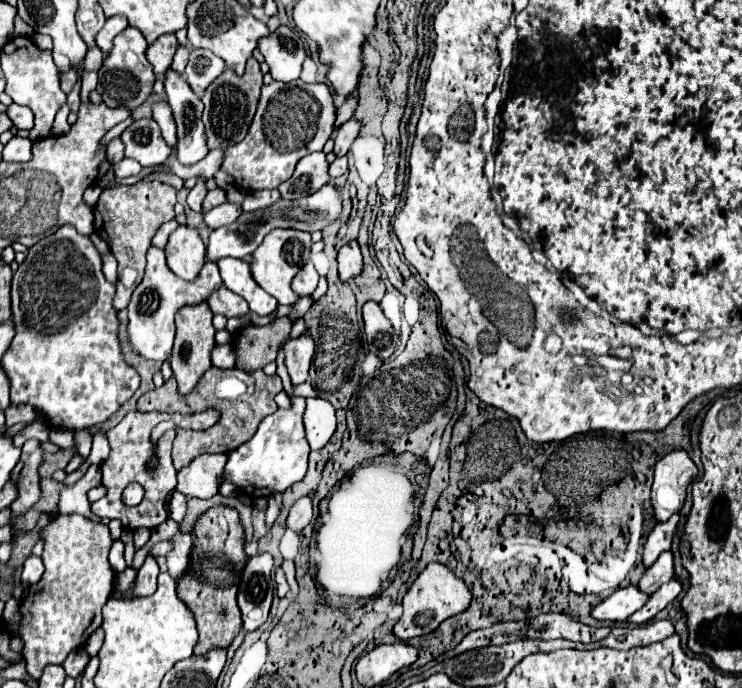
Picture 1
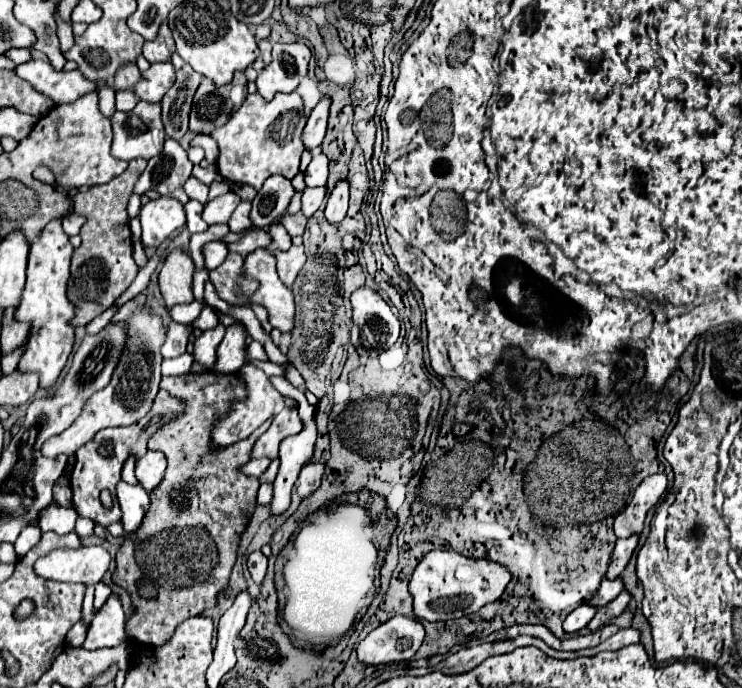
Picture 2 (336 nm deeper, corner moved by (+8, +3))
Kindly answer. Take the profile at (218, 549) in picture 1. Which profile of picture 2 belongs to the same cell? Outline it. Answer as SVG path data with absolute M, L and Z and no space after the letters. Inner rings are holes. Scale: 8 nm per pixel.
M212 371L186 373L180 377L162 377L159 386L184 403L184 413L164 423L148 439L148 449L164 451L168 465L164 471L164 479L150 493L152 507L148 509L148 515L144 515L144 525L140 525L140 529L132 533L132 537L126 537L124 543L120 545L116 553L116 571L112 575L112 581L120 585L122 589L126 589L132 599L134 613L128 617L128 623L126 623L128 639L148 647L164 645L184 619L200 615L204 609L214 607L218 593L222 593L228 587L228 577L236 561L238 541L242 531L246 529L244 511L254 509L256 491L260 487L260 479L240 473L240 465L246 465L252 459L252 447L256 439L268 429L268 425L264 423L248 439L238 441L226 449L214 449L212 441L208 441L214 419L220 417L222 413L226 415L234 399L244 397L244 385L236 375L216 375ZM174 487L190 489L188 507L172 509L168 491Z

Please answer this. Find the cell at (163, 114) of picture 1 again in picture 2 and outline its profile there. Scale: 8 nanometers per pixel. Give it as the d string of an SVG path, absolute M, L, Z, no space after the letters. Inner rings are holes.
M124 65L116 71L116 77L112 81L116 89L132 89L136 81L140 81L140 71L136 65Z

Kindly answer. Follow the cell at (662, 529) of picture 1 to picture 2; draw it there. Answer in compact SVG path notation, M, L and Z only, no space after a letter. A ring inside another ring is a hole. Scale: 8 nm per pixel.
M632 535L628 539L618 539L616 541L616 547L614 547L608 571L606 571L608 579L616 579L624 571L624 567L628 565L628 561L630 561L636 545L638 545L638 535Z

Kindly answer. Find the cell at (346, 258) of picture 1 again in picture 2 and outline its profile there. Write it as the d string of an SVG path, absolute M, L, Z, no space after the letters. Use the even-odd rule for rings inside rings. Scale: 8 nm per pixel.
M338 181L336 187L332 189L330 197L328 197L328 203L326 203L326 219L330 223L340 223L344 217L346 217L346 211L348 211L348 181Z

